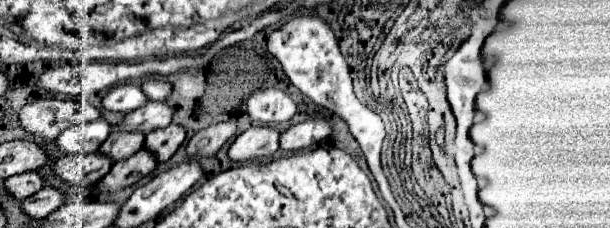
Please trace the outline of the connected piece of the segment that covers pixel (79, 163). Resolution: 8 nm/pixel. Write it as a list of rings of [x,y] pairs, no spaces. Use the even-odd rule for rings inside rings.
[[[100,152],[92,154],[74,154],[64,156],[54,164],[56,174],[74,186],[90,186],[102,180],[102,176],[110,170],[112,160],[108,156],[102,156]]]

